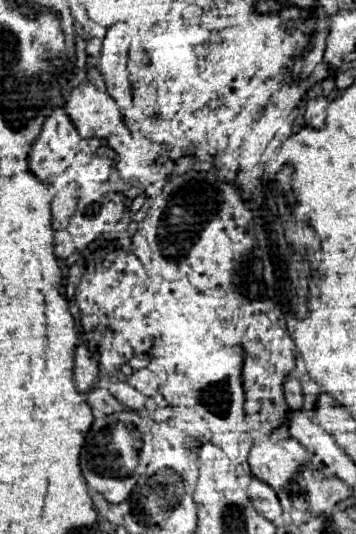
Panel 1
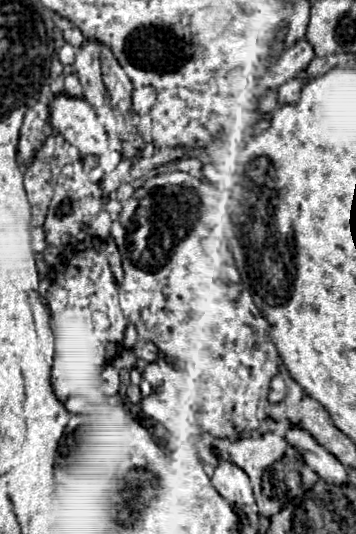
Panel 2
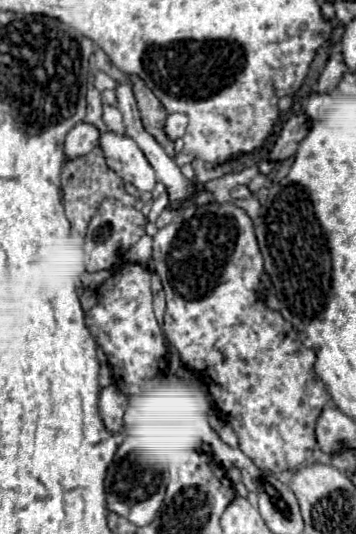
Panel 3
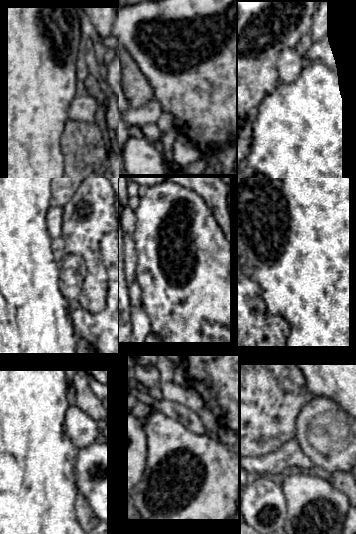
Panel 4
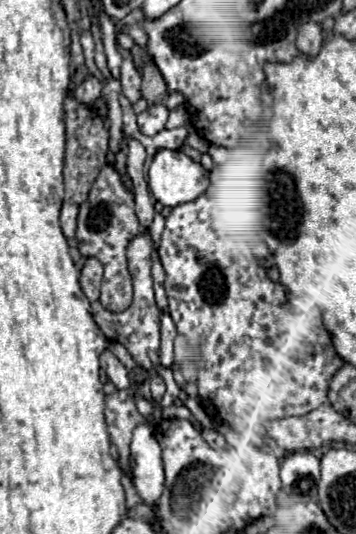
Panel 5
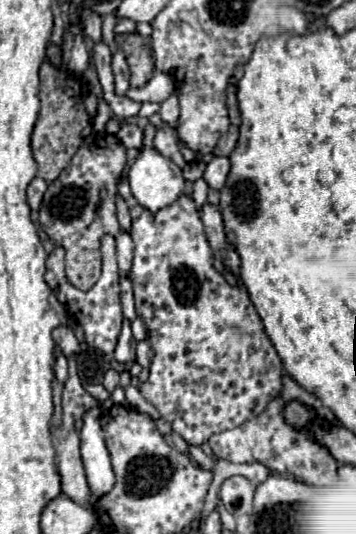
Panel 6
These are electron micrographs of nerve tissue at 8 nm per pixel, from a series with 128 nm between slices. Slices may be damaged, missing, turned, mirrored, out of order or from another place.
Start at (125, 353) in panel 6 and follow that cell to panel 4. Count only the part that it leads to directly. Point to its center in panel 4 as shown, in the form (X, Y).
(141, 326)

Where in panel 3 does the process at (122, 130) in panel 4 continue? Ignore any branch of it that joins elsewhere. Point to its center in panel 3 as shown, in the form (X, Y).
(114, 120)

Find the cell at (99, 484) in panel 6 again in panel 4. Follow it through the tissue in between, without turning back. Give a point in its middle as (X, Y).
(101, 473)

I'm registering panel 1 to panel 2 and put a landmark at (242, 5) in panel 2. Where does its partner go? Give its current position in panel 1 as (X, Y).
(263, 4)

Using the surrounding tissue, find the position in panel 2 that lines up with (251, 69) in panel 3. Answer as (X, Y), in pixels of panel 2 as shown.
(218, 51)

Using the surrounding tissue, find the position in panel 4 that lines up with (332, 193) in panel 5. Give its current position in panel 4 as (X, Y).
(310, 194)

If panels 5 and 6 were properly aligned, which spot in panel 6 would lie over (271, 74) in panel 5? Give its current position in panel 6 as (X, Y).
(256, 74)

